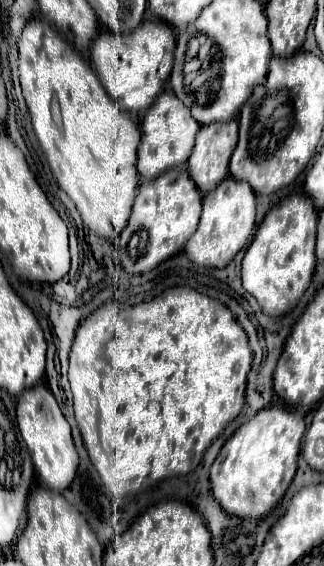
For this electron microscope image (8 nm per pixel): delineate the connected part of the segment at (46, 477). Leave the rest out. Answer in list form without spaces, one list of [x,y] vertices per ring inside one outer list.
[[[38,383],[36,387],[22,391],[18,395],[18,405],[16,405],[16,415],[18,415],[18,429],[22,433],[22,439],[28,445],[28,451],[32,455],[34,469],[40,477],[40,483],[48,489],[64,491],[78,469],[78,453],[72,441],[72,429],[60,411],[58,401],[54,399],[52,391],[44,385]]]

